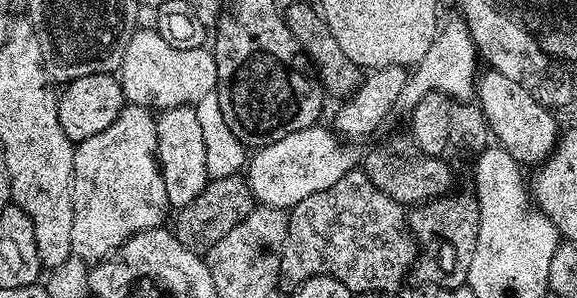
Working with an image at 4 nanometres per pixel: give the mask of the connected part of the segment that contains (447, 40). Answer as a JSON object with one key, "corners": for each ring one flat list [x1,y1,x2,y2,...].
{"corners":[[457,22,450,23,447,27,445,24,439,30,428,53,424,53,422,60,405,76,405,83,403,89,400,90,396,106,399,112,401,110,402,113,410,112,416,105,416,101,420,101,420,97,424,97,424,93,433,91,449,95,454,101,470,101,475,98,476,84,480,74,479,60,476,58,476,48,465,22]]}

